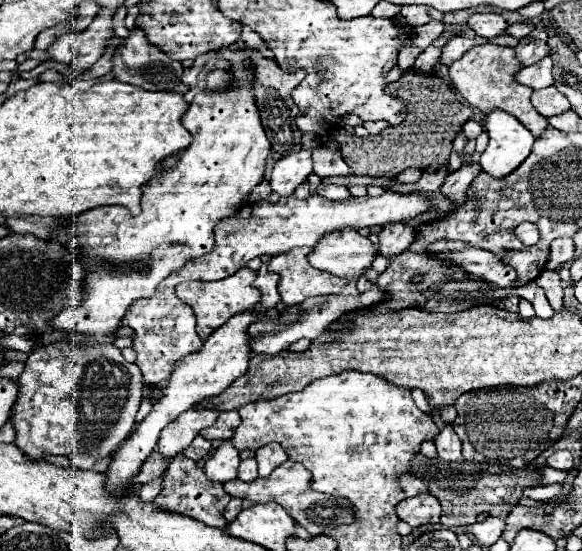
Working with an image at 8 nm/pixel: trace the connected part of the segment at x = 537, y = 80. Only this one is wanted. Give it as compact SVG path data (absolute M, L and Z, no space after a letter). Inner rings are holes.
M546 57L546 59L540 59L534 65L522 67L516 75L516 81L522 83L522 85L528 85L532 89L542 89L542 87L552 85L554 83L554 79L552 79L552 59Z

